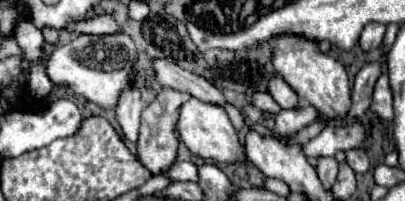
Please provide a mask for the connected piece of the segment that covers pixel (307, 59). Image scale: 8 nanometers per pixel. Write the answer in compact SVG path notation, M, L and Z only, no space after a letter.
M277 35L273 43L273 67L291 85L291 89L307 103L311 103L321 115L329 119L343 119L349 111L349 81L343 65L321 53L313 39L301 39L301 35Z

